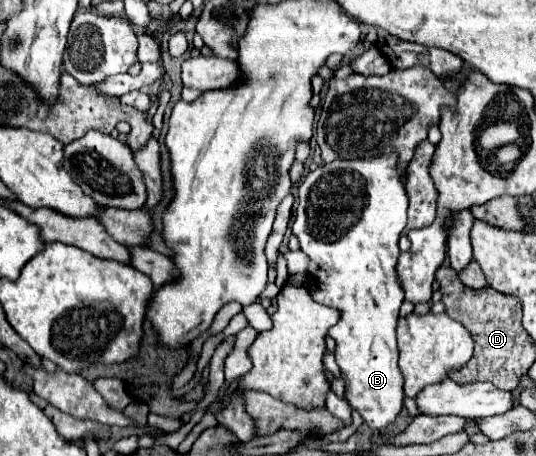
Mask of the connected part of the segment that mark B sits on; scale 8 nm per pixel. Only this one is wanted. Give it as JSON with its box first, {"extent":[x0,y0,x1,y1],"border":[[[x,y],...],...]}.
{"extent":[292,150,408,430],"border":[[[392,150],[390,154],[374,158],[334,160],[332,164],[318,166],[300,180],[296,218],[292,224],[292,234],[298,238],[300,250],[310,260],[308,274],[318,288],[312,292],[312,298],[318,304],[340,310],[340,320],[328,330],[328,336],[336,340],[336,362],[346,382],[344,398],[354,410],[358,410],[372,430],[386,428],[404,406],[404,380],[398,368],[396,337],[398,312],[404,302],[404,294],[402,286],[398,286],[394,266],[400,254],[398,238],[406,226],[408,194],[404,190],[404,176],[396,168],[398,162],[398,152]]]}

